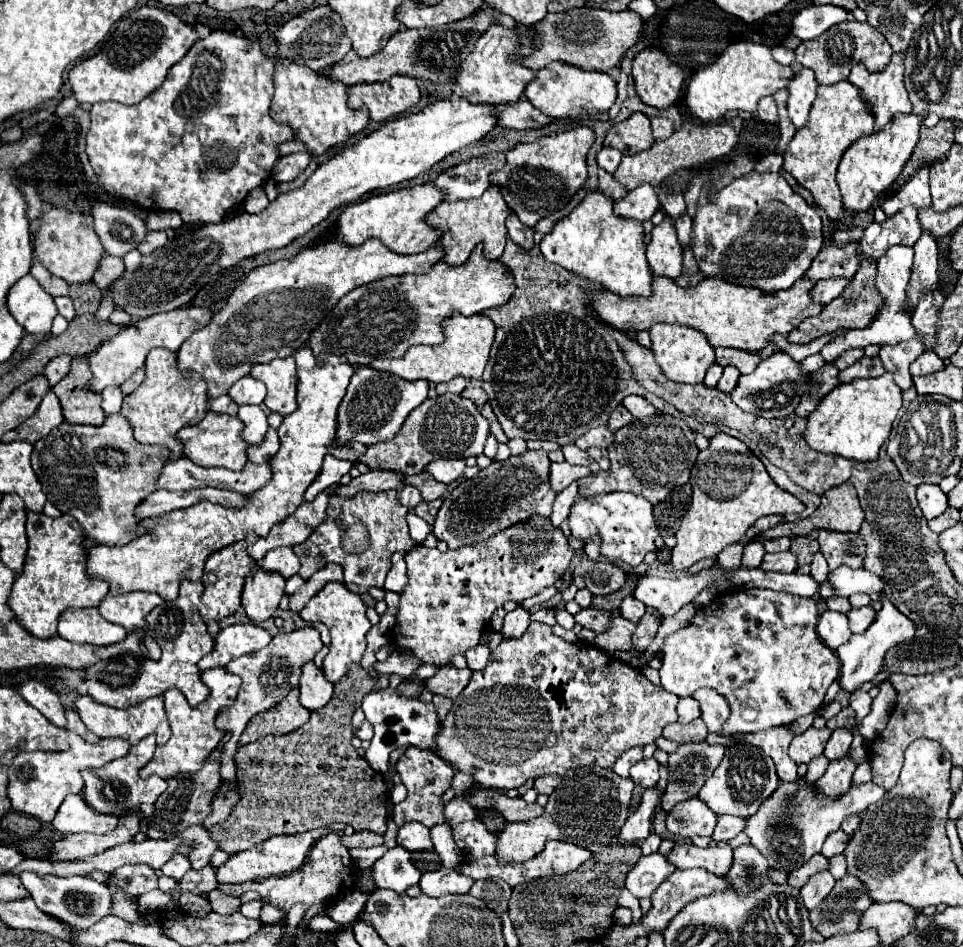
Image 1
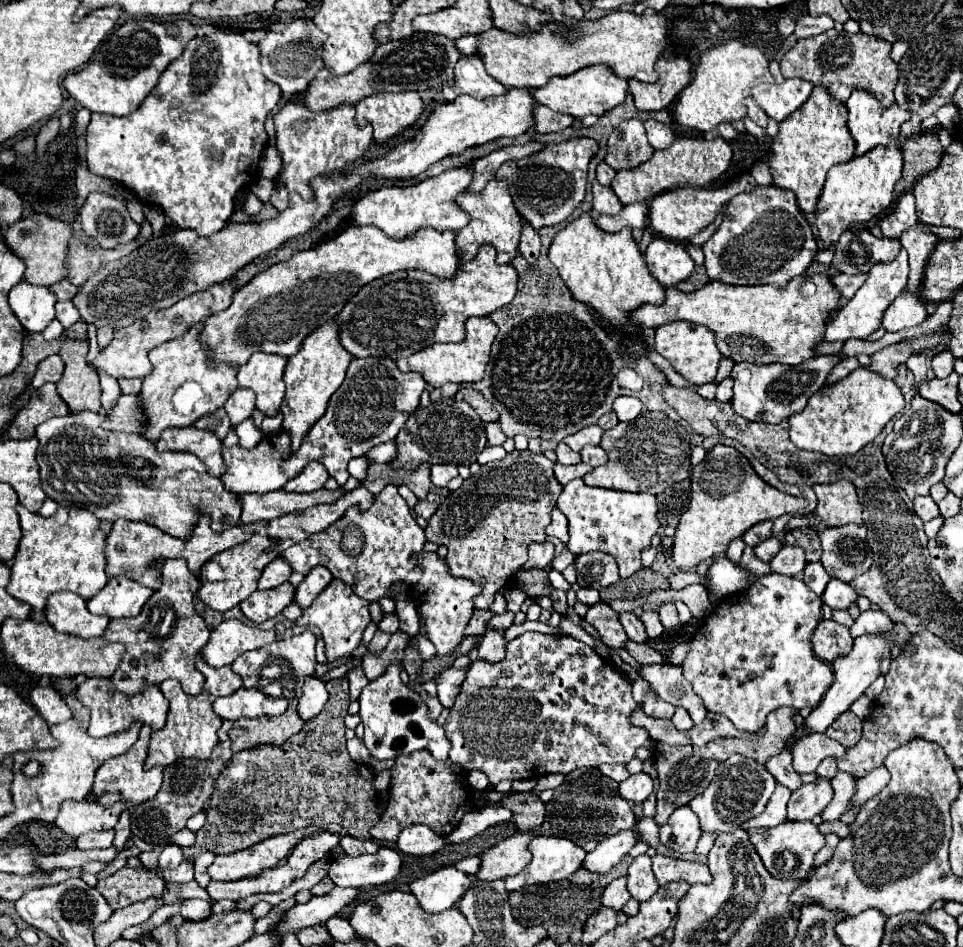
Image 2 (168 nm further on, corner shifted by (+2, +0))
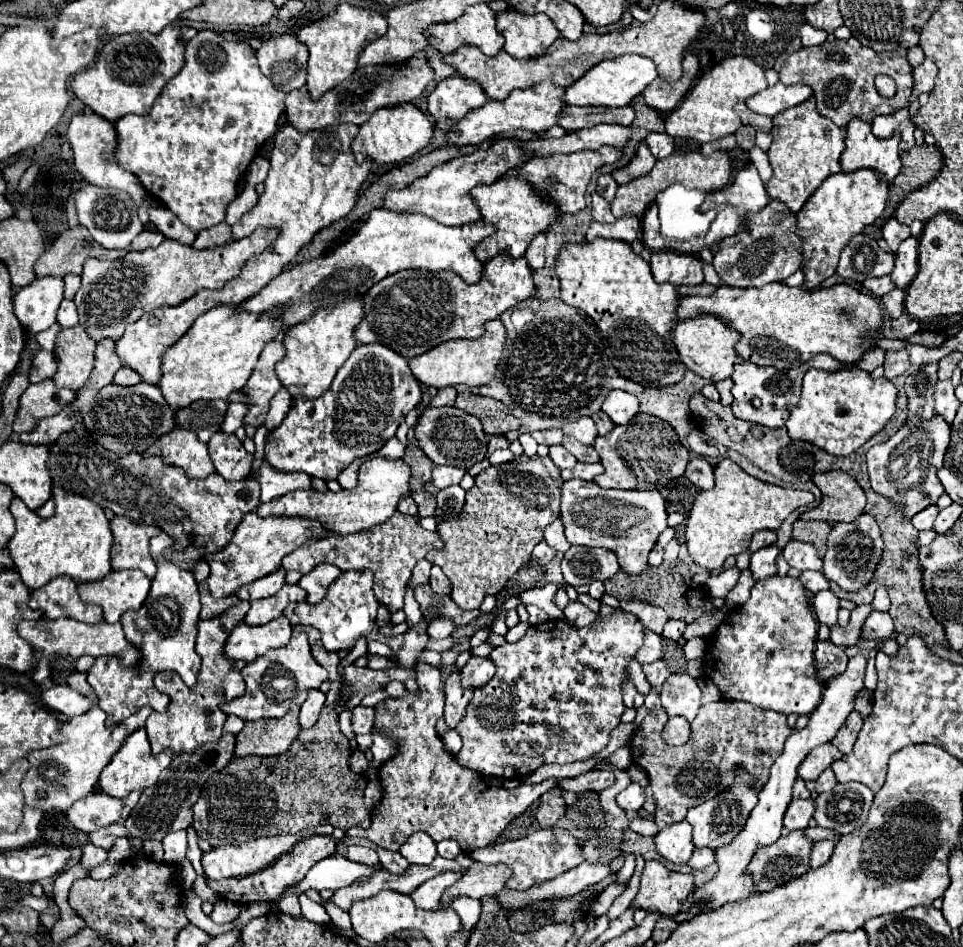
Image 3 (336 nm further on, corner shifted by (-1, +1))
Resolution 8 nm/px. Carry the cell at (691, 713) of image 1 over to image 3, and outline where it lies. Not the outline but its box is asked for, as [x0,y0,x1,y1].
[663,717,691,745]

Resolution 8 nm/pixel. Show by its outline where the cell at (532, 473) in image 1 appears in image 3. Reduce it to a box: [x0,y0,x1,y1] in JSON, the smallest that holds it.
[425,455,563,609]

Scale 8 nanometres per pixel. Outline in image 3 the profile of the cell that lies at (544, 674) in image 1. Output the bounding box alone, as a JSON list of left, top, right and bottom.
[457,609,643,779]

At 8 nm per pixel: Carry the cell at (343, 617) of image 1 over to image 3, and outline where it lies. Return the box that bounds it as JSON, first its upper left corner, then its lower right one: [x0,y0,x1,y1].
[295,569,379,651]

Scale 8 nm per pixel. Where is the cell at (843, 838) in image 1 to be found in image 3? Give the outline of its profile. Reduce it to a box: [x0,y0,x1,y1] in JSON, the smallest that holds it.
[809,841,835,869]

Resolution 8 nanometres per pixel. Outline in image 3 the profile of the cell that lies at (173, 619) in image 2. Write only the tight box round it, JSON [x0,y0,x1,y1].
[121,533,201,687]

